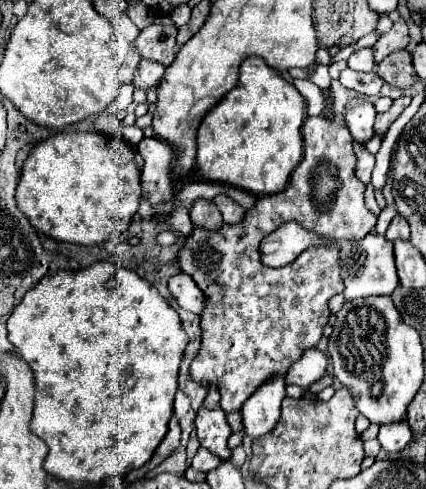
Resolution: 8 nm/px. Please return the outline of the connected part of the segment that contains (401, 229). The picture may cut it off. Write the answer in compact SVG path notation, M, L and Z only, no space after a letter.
M401 215L393 217L393 221L391 221L391 225L389 225L389 229L387 229L385 237L387 237L389 241L409 239L409 225L407 225L407 219L405 219L405 217L401 217Z

